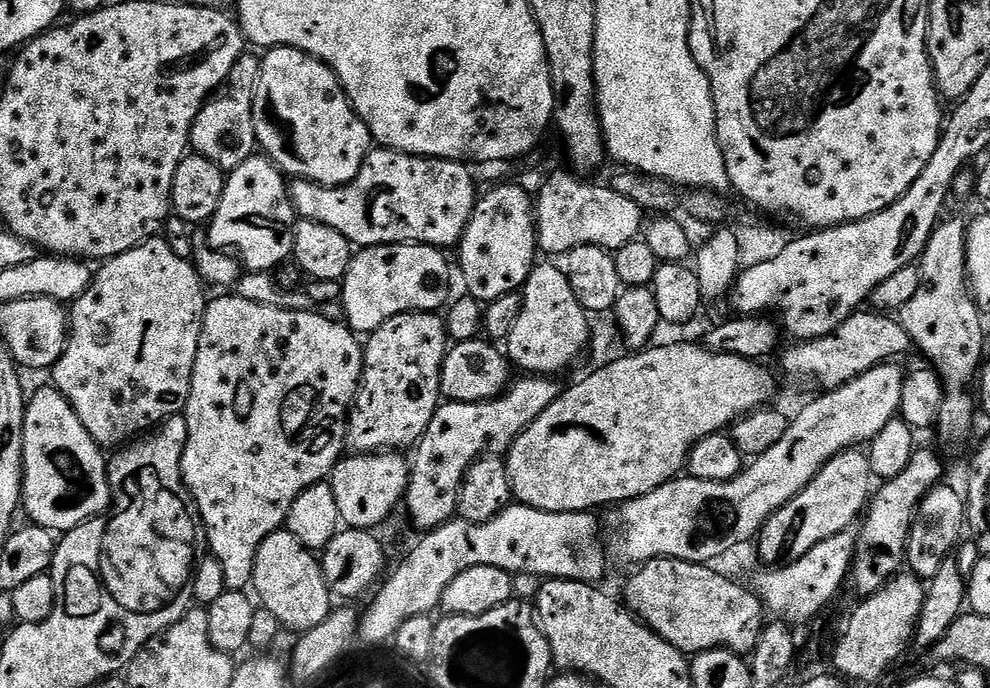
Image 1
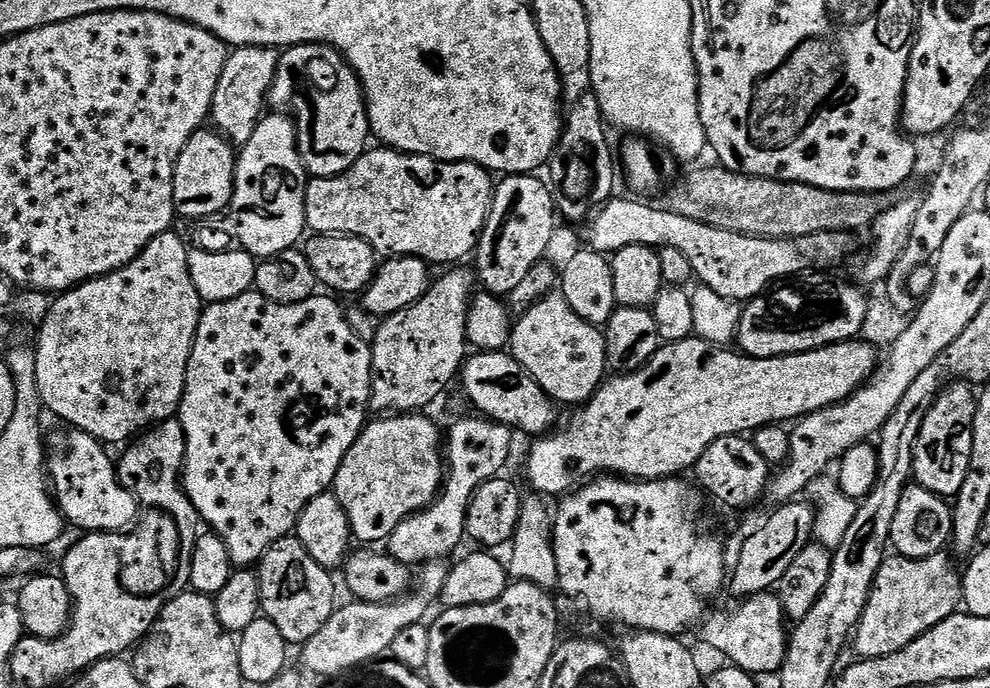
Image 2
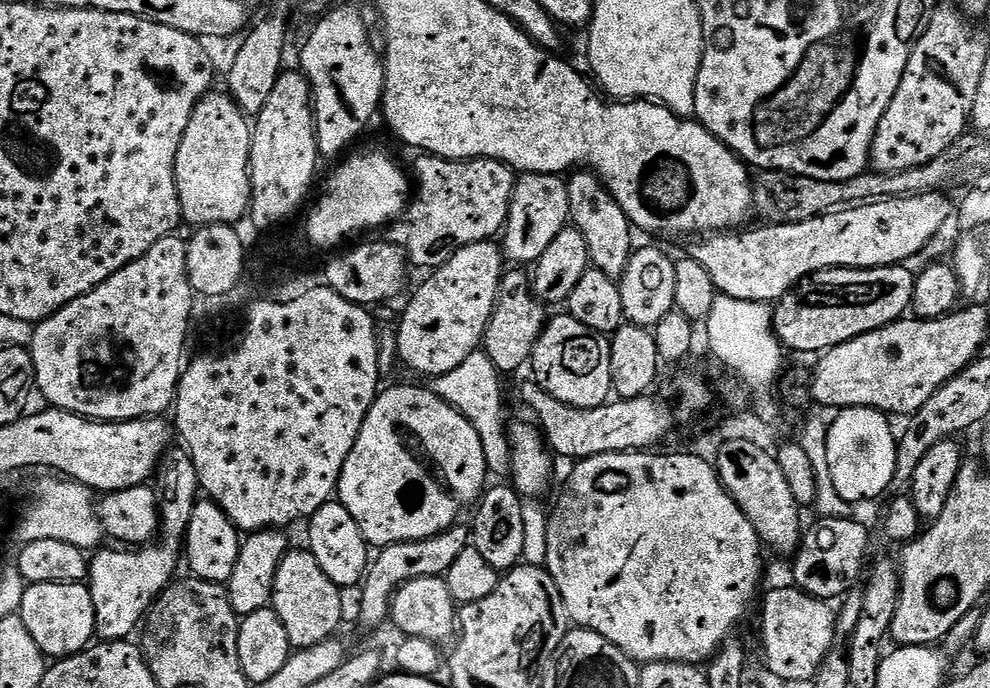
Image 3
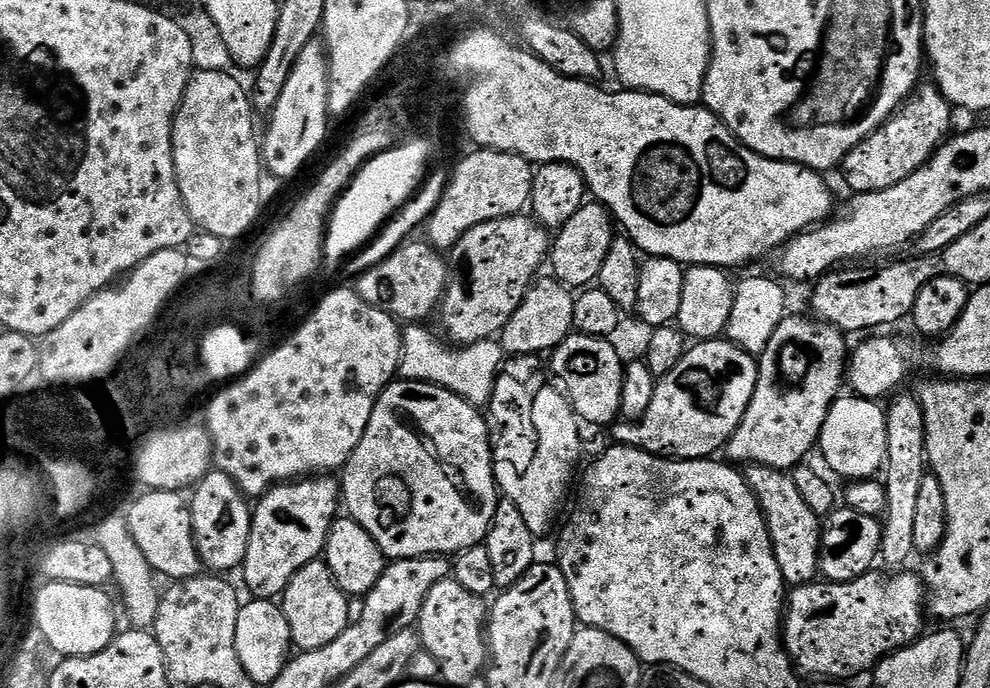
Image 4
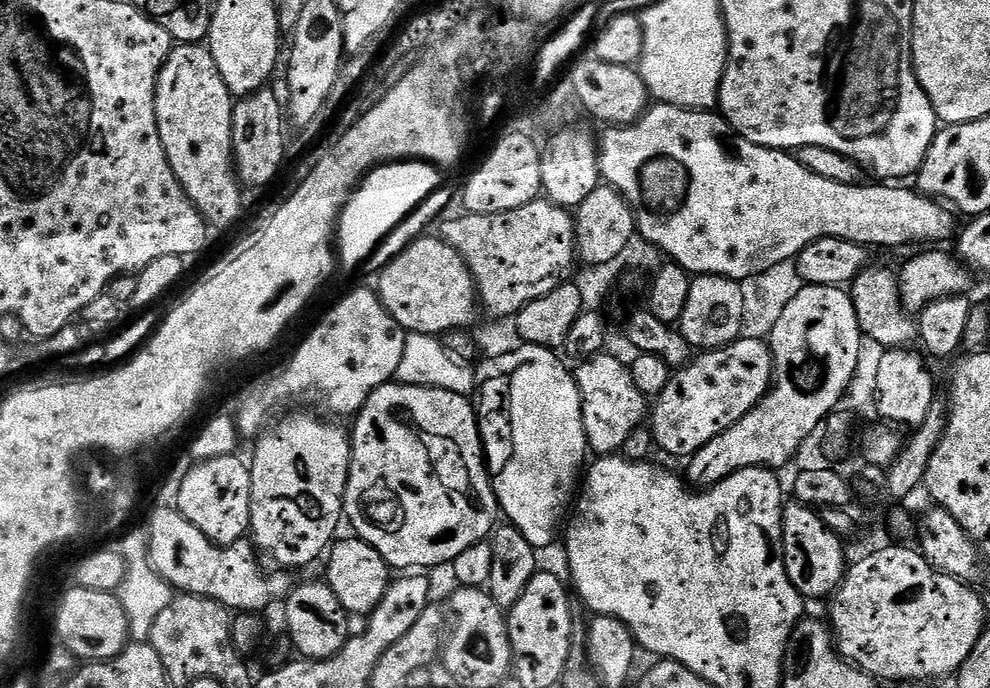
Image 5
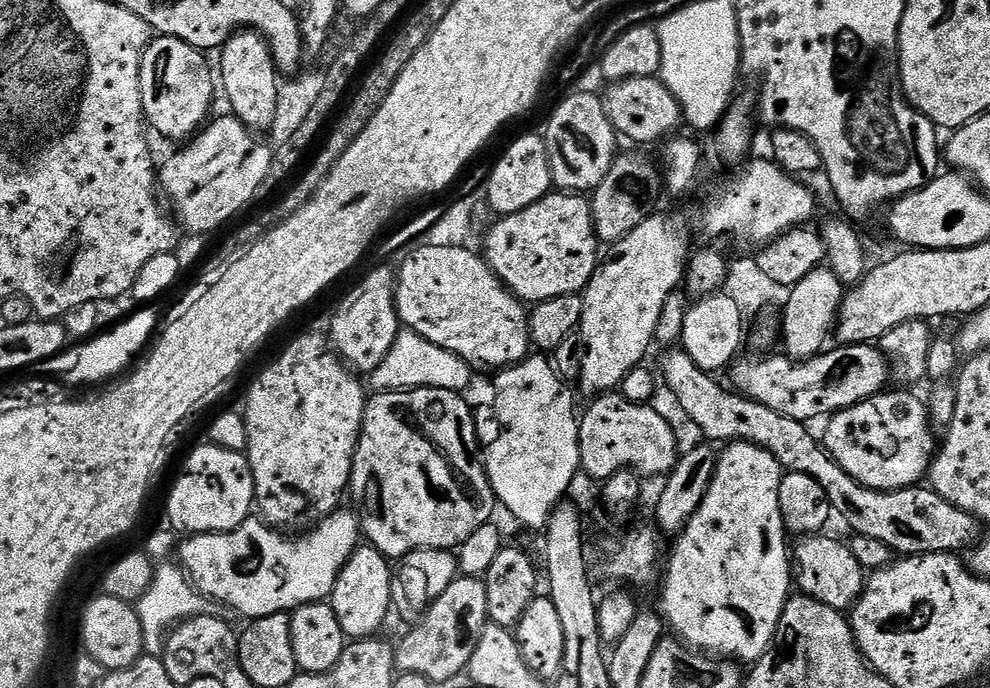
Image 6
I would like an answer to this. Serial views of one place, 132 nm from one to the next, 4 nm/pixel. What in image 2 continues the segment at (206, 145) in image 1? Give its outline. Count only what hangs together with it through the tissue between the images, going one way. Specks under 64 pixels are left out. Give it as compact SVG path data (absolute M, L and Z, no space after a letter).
M232 48L229 51L226 66L222 66L222 78L218 78L218 90L214 90L210 113L211 127L229 144L243 146L250 142L254 130L258 130L270 104L280 58L281 53L275 48Z

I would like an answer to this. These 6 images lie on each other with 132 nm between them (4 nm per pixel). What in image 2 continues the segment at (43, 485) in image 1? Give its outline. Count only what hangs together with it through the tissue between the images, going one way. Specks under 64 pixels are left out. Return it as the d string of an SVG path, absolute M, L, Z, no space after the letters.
M75 430L51 433L50 451L46 456L46 471L56 507L65 521L76 528L89 532L123 532L137 523L136 496L133 489L125 486L115 463L108 461L105 445L90 434Z

